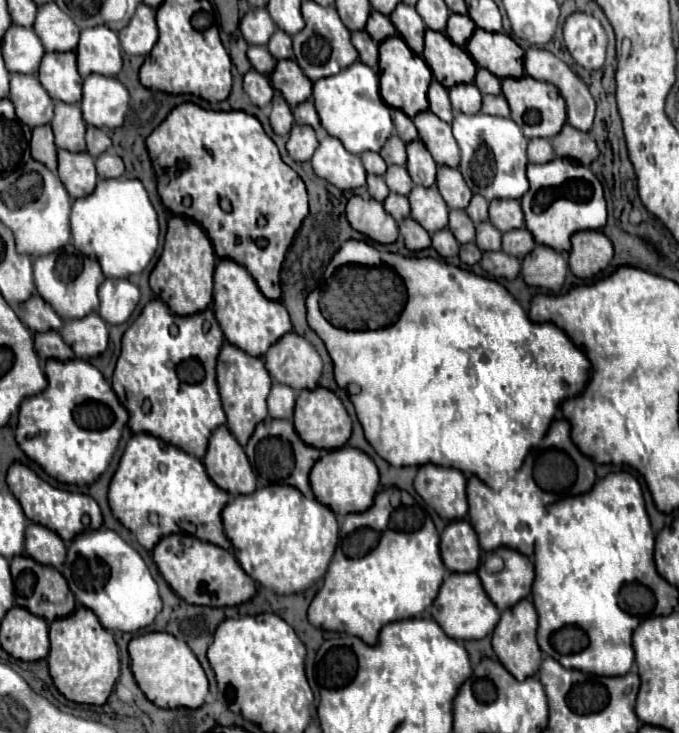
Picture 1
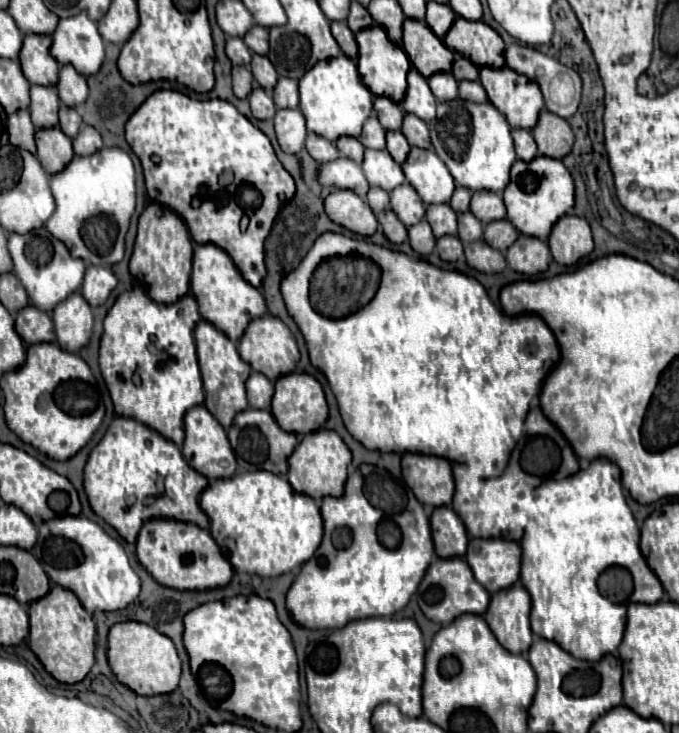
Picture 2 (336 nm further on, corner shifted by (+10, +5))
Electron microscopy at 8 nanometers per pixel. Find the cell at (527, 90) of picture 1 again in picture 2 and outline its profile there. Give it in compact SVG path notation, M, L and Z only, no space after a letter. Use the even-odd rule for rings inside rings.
M483 67L481 69L481 83L489 95L489 101L505 115L509 117L509 125L513 129L521 127L521 129L533 129L537 125L539 113L545 107L543 105L543 95L537 87L537 83L533 83L529 77L509 69L509 67L501 67L501 69L493 69L493 67Z

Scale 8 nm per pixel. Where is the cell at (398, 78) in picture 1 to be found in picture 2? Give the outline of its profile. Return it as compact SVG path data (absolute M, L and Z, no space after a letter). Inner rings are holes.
M373 25L365 31L359 31L355 35L357 45L359 45L359 59L357 59L357 69L363 79L363 83L375 93L375 95L385 95L387 99L393 99L395 103L401 103L407 91L407 73L411 69L409 57L401 47L391 43L385 35L385 29L379 25Z

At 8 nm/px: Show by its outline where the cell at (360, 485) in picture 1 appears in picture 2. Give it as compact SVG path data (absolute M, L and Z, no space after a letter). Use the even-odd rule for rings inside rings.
M321 429L317 433L305 435L303 441L297 445L293 455L289 457L287 479L297 493L309 495L313 499L323 499L327 495L341 495L341 491L345 489L347 467L349 467L351 459L353 459L353 455L351 455L349 447L343 443L343 439L335 431Z

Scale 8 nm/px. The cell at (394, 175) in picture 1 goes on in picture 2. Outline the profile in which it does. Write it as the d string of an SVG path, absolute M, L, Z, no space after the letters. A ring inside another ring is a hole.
M365 149L363 173L371 187L381 187L385 191L393 191L397 185L405 183L405 173L399 163L387 151Z

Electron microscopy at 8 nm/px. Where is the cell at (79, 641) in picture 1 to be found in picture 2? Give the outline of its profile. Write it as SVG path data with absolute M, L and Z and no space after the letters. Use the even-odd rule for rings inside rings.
M55 585L43 599L29 607L31 635L29 647L43 663L47 673L51 673L61 683L79 683L95 665L95 623L93 617L81 607L79 599Z

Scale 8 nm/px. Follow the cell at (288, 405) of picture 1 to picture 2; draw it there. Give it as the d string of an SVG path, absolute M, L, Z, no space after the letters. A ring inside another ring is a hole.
M253 371L247 379L247 399L249 399L249 407L271 411L273 383L265 375Z

